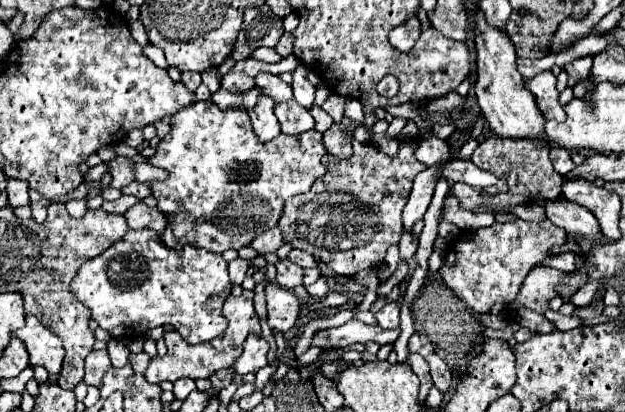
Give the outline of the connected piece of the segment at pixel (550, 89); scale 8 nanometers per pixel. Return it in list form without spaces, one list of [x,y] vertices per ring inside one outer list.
[[[543,71],[543,73],[535,75],[535,79],[529,79],[527,87],[537,97],[537,105],[541,109],[541,113],[545,115],[545,119],[563,121],[565,111],[559,103],[559,91],[555,89],[555,81],[557,81],[557,77],[551,71]]]

